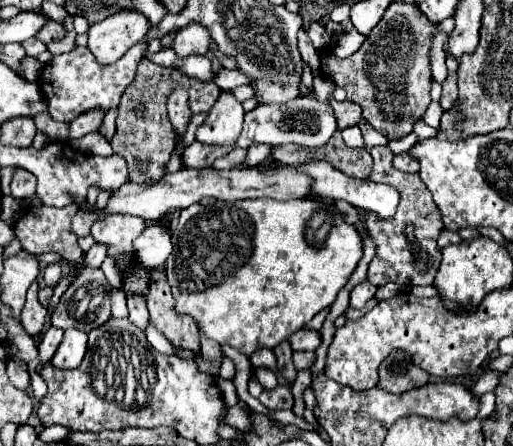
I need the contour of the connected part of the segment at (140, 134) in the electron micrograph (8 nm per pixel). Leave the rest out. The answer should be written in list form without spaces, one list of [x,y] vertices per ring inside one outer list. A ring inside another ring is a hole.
[[[141,59],[139,65],[137,65],[137,75],[135,75],[133,83],[125,89],[125,93],[121,97],[119,117],[117,117],[117,131],[111,139],[113,151],[117,155],[123,155],[123,159],[127,161],[127,167],[131,167],[129,183],[145,185],[145,181],[159,181],[159,177],[165,175],[167,163],[169,163],[171,153],[177,145],[177,133],[173,131],[173,125],[167,117],[167,99],[169,99],[169,93],[175,87],[181,87],[188,92],[189,108],[193,115],[209,111],[219,97],[219,87],[213,81],[203,83],[203,81],[187,77],[179,69],[159,67],[159,65],[151,63],[149,59]],[[139,103],[145,103],[145,107],[147,107],[143,117],[137,117],[133,113],[133,109]]]

